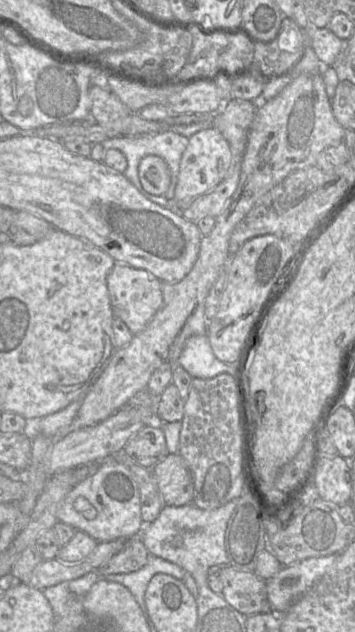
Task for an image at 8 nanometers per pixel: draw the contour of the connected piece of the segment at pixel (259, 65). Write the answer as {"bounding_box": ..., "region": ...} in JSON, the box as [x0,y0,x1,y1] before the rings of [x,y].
{"bounding_box":[254,26,308,79],"region":[[[281,26],[273,41],[254,41],[254,70],[265,79],[288,73],[308,45],[303,29]]]}

